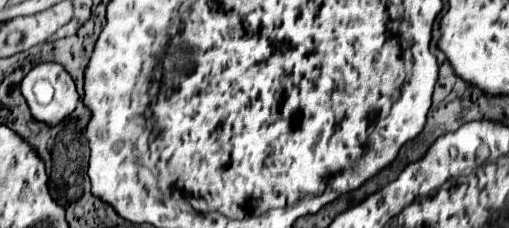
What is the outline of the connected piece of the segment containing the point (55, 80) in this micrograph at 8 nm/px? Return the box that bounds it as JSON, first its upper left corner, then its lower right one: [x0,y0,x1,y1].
[21,62,79,126]

